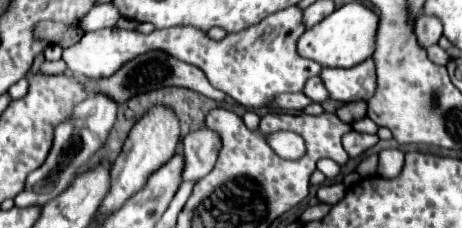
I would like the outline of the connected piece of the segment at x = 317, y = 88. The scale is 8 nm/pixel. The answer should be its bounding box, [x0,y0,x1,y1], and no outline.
[304,76,330,102]

